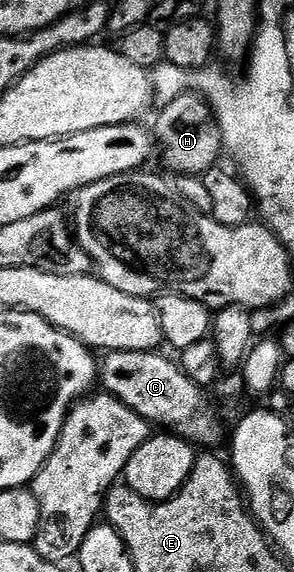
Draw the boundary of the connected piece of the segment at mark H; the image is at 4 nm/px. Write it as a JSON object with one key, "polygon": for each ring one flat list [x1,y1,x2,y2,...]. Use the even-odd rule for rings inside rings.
{"polygon":[[196,92,180,94,175,96,175,100,164,103,157,114,157,123,151,126,151,134,159,147,159,158,165,161,165,166,169,170,174,170,177,176,204,176,208,170,214,169,217,162,223,158,223,147,221,144,221,129,217,123,217,117,213,115,213,109,208,102]]}

